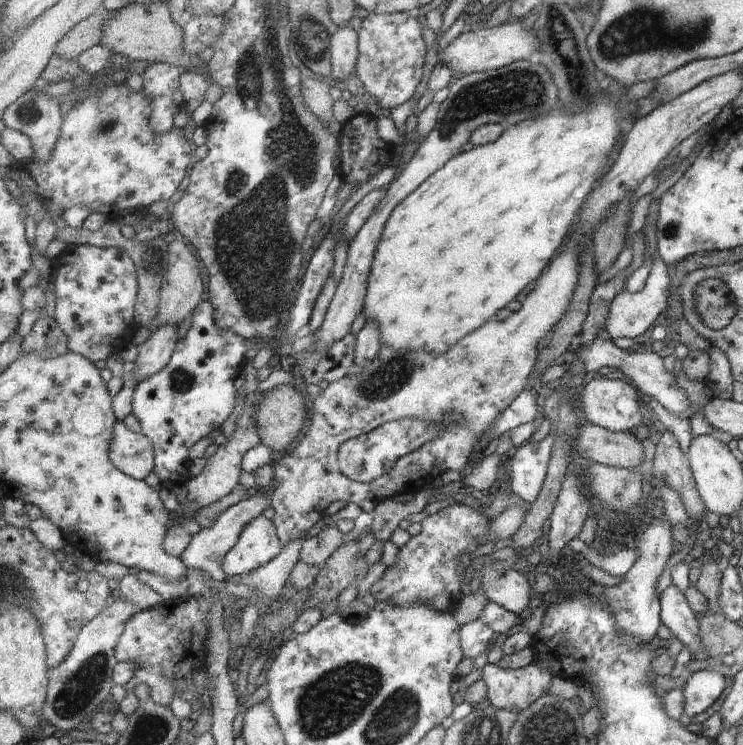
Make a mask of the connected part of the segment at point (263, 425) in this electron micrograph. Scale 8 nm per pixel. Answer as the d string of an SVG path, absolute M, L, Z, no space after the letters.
M278 386L263 399L256 419L262 445L286 453L306 426L306 398L295 386Z

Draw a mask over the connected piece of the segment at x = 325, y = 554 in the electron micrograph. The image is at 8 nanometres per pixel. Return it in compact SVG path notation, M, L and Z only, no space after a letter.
M332 525L305 540L301 550L301 560L322 568L330 557L347 542L348 536L340 532L336 525Z

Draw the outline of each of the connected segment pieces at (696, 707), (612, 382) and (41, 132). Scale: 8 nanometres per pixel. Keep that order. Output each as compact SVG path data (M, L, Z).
M708 668L693 672L683 688L686 714L694 718L700 712L708 710L726 690L726 685L727 680L719 669Z
M593 379L585 384L579 399L580 412L584 412L588 422L615 433L628 432L642 424L640 401L635 388L619 379Z
M36 92L26 93L12 104L3 118L5 127L27 134L34 143L36 156L48 160L63 135L64 114L61 100Z

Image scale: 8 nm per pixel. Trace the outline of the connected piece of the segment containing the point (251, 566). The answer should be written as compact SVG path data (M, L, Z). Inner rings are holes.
M264 515L259 516L244 527L240 540L225 558L224 570L230 578L245 575L272 562L283 550L276 523Z

